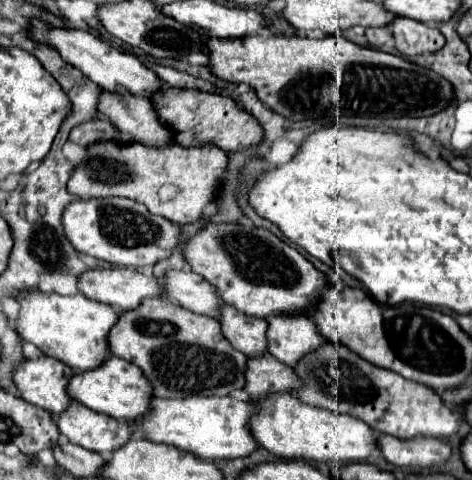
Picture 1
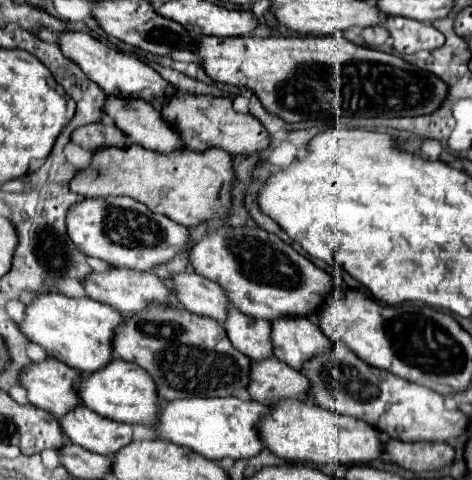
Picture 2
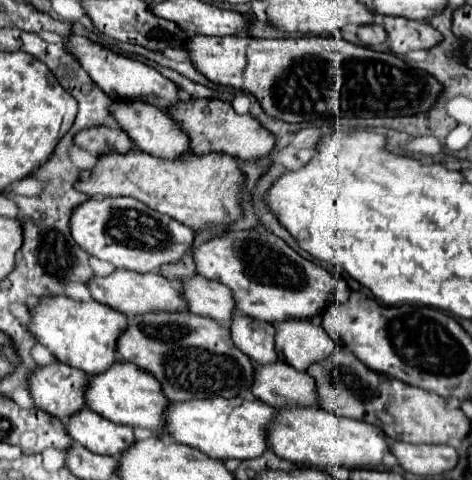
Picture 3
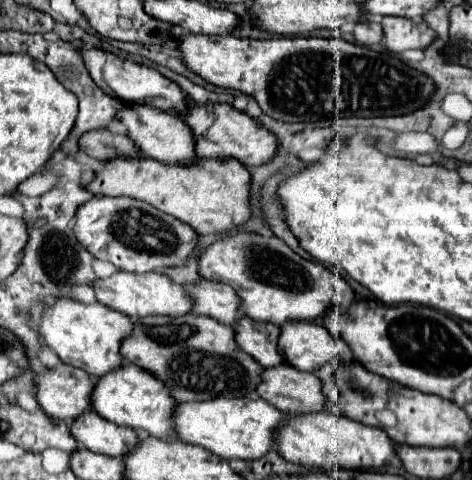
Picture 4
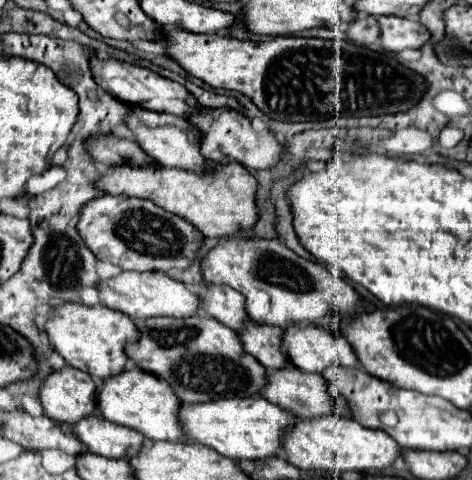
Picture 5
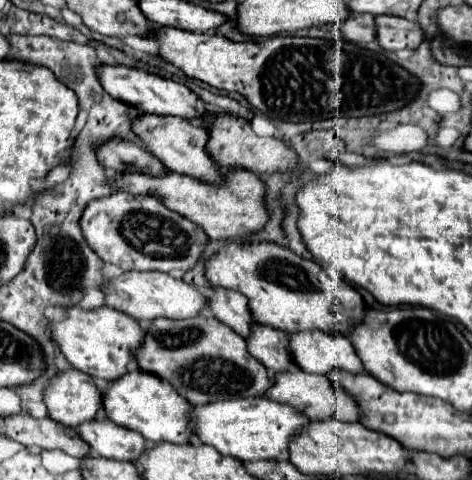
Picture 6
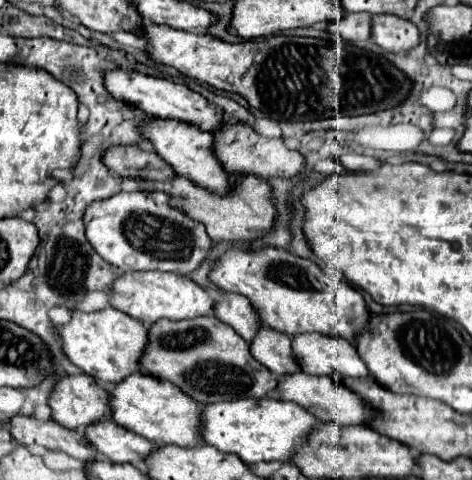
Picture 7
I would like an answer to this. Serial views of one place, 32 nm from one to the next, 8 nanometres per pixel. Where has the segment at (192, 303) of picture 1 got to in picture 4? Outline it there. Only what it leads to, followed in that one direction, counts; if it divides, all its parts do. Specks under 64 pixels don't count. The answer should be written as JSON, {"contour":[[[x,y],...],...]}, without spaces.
{"contour":[[[198,278],[188,292],[192,300],[196,300],[196,308],[192,308],[194,314],[210,316],[226,326],[234,326],[240,318],[240,298],[230,286]]]}

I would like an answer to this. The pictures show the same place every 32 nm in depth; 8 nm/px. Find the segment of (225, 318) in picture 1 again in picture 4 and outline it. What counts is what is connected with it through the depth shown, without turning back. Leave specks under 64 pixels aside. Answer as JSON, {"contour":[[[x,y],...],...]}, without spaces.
{"contour":[[[242,316],[234,324],[238,348],[250,354],[264,368],[278,366],[284,362],[278,354],[278,334],[280,330],[274,324],[260,324],[248,316]]]}

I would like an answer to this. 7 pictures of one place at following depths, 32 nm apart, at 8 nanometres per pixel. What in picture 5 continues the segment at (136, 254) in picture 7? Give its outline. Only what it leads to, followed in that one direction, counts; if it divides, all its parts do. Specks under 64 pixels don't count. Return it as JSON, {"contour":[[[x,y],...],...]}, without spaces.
{"contour":[[[98,196],[94,200],[90,200],[84,210],[80,210],[78,216],[78,236],[82,238],[82,242],[92,250],[92,254],[98,260],[108,260],[116,266],[120,266],[122,270],[134,270],[134,272],[148,272],[148,270],[156,270],[156,272],[166,272],[166,270],[184,270],[190,266],[190,262],[196,258],[198,248],[202,246],[202,234],[186,220],[158,208],[156,204],[148,202],[148,200],[138,200],[138,198],[130,198],[130,196]]]}

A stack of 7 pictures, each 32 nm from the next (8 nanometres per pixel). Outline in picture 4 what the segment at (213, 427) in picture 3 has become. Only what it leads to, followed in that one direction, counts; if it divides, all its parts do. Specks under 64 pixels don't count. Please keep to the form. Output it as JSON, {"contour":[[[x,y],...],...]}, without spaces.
{"contour":[[[216,398],[204,402],[180,402],[172,414],[176,438],[180,442],[202,446],[210,454],[226,460],[256,460],[264,456],[274,448],[274,430],[282,418],[284,414],[272,404],[266,404],[262,398]]]}

